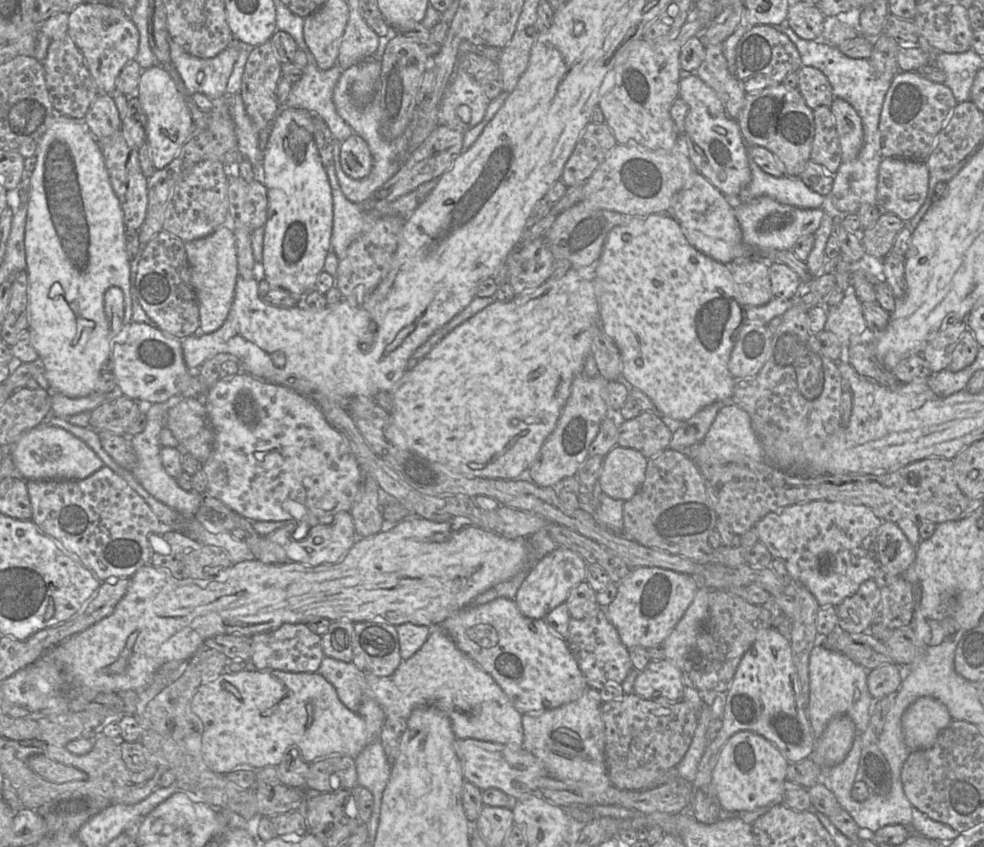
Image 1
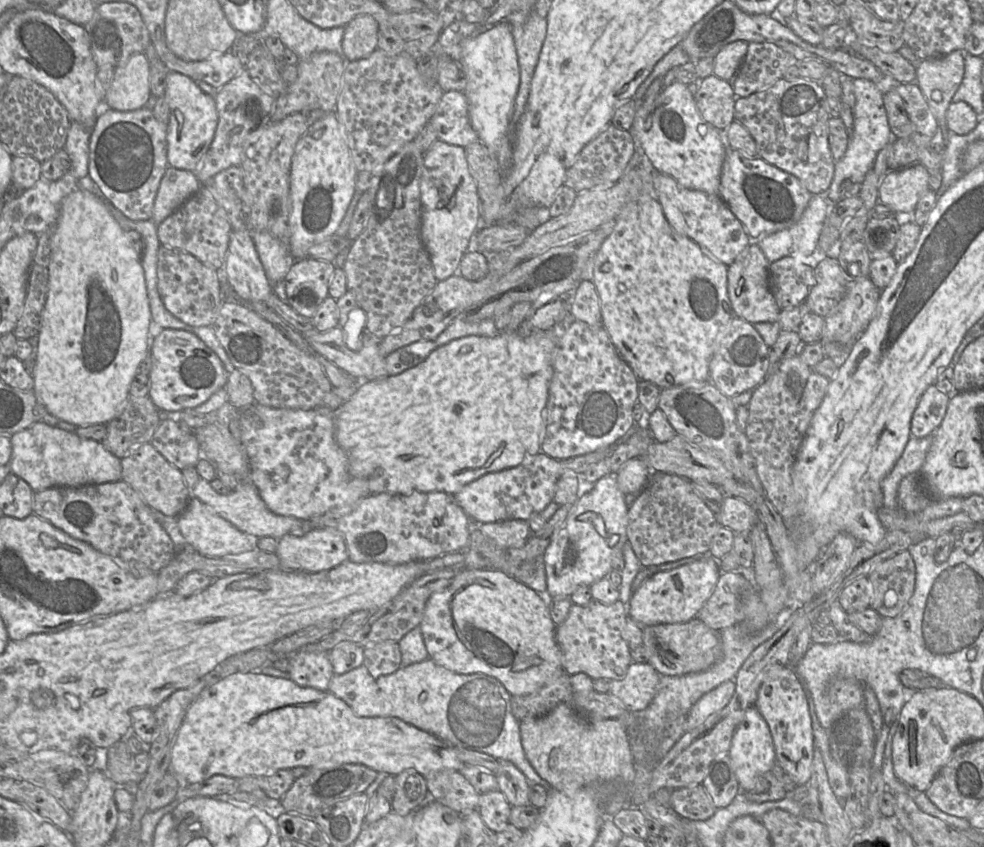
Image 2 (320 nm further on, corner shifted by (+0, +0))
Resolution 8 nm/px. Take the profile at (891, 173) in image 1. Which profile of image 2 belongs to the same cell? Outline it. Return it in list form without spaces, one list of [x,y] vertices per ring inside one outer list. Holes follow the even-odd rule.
[[[921,163],[888,171],[881,179],[879,202],[900,216],[913,213],[919,199],[929,189],[930,173]]]

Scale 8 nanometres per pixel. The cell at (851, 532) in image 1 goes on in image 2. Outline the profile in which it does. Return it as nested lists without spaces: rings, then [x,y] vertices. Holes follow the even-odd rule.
[[[732,496],[724,497],[717,517],[721,526],[731,529],[735,534],[750,532],[759,520],[754,505]]]

